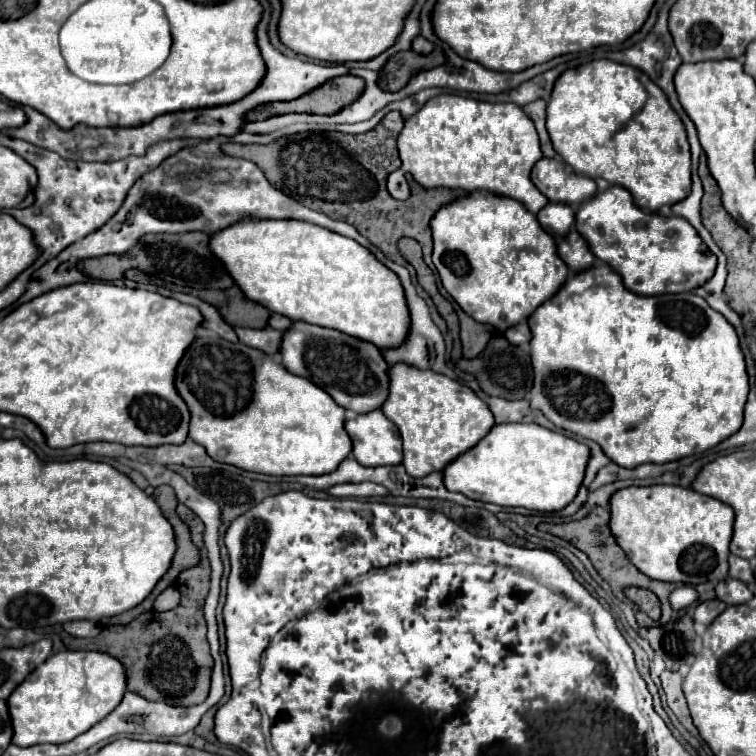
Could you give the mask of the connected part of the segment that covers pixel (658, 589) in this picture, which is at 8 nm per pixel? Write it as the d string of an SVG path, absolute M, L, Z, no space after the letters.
M593 507L589 511L587 517L583 517L581 521L569 521L569 523L541 523L539 525L541 531L547 531L547 533L553 533L565 541L571 541L575 547L579 547L593 563L593 567L597 569L597 573L611 585L613 589L613 595L623 599L623 589L627 585L635 585L635 587L645 587L649 591L653 591L659 601L661 601L661 619L659 621L653 621L653 625L665 625L673 619L677 619L677 613L671 609L669 605L669 593L675 589L675 583L663 583L663 581L655 581L655 579L649 579L647 575L643 575L637 567L633 567L633 563L625 557L625 553L621 551L621 547L615 543L611 531L609 531L609 511L605 507Z

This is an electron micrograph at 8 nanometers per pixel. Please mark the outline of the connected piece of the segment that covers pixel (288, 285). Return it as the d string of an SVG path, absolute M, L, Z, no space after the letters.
M241 219L241 223L233 223L233 227L213 233L209 239L209 251L213 251L213 255L223 263L245 297L261 303L269 311L289 317L291 321L301 319L321 327L331 327L367 339L377 347L395 347L407 337L409 311L397 275L349 237L341 237L329 229L297 219Z

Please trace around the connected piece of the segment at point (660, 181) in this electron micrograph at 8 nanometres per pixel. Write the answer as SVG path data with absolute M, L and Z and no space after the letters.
M595 59L577 69L563 71L547 103L547 131L553 149L567 165L581 175L603 177L611 185L625 187L635 197L637 205L647 211L677 203L691 189L691 155L683 121L669 105L665 93L635 67L611 59Z

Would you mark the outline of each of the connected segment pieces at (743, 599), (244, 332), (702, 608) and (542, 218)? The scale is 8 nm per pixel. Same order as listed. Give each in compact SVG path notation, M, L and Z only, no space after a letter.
M731 577L717 583L715 593L727 605L741 605L741 603L747 603L753 597L753 593L749 591L749 587L745 583L741 583L739 579L731 579Z
M235 327L235 333L241 343L255 347L267 355L277 355L279 351L279 341L281 341L281 331L273 327L263 327L263 329L247 329L247 327Z
M709 599L709 601L701 601L695 611L693 611L693 619L703 623L703 625L709 625L721 611L725 609L725 603L721 603L719 599Z
M547 203L539 213L537 219L541 227L551 235L565 235L575 223L573 207L561 207L557 203Z

